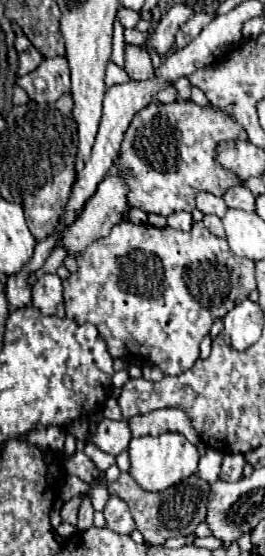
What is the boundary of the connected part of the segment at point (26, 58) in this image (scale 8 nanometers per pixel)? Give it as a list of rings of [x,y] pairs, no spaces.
[[[29,47],[27,51],[19,53],[19,69],[17,69],[17,75],[19,75],[19,77],[23,77],[23,75],[27,75],[27,73],[35,71],[35,69],[37,69],[37,65],[39,65],[41,61],[43,61],[43,55],[39,53],[39,49]]]

